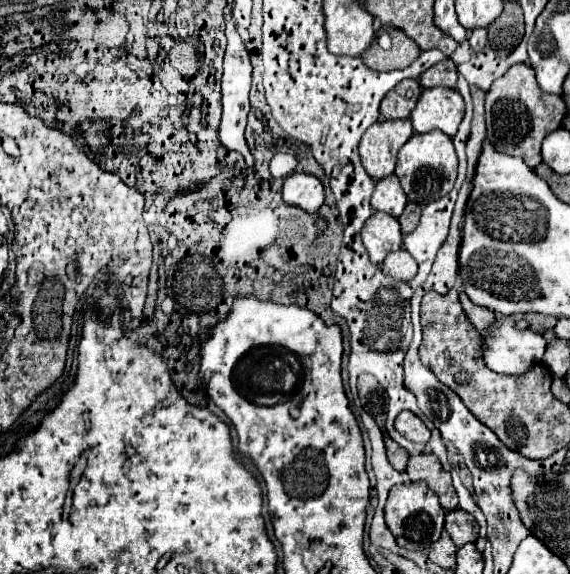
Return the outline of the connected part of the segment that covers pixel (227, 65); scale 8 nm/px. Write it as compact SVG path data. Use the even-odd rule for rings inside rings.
M227 21L227 51L225 51L225 63L223 63L223 119L221 119L221 127L219 127L219 139L221 143L231 149L237 151L245 157L245 163L249 167L255 165L253 155L247 147L247 141L243 137L245 133L245 123L247 123L247 113L249 113L249 89L251 89L251 61L249 61L249 53L245 49L243 39L239 37L239 33L235 31L235 23Z

